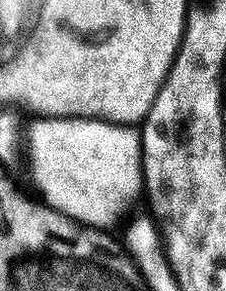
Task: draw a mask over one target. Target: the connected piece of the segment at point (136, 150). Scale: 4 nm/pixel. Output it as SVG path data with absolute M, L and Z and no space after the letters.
M37 117L31 122L25 131L25 154L31 181L41 193L42 202L71 217L81 226L94 230L111 229L109 227L118 221L121 210L127 210L144 188L140 132L130 124L103 122L101 119Z

